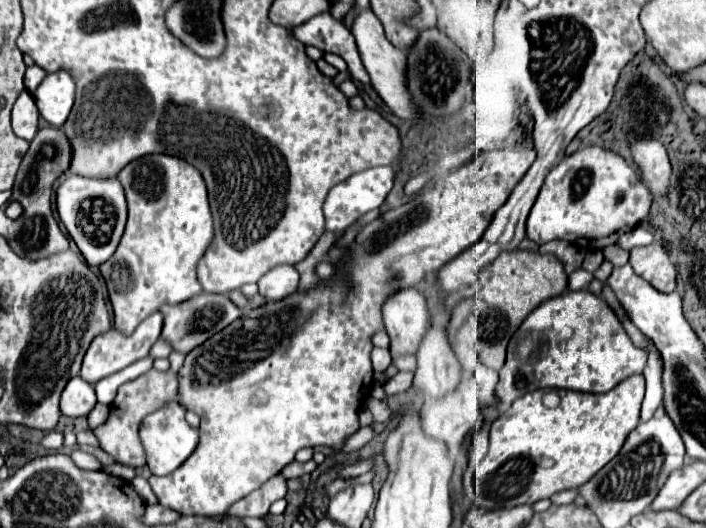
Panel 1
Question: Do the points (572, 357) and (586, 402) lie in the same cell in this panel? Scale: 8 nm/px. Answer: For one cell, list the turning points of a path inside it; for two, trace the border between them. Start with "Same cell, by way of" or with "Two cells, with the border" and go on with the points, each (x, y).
Two cells, with the border (557, 390), (566, 389), (580, 392), (604, 393), (612, 390), (616, 384), (625, 380), (628, 376), (643, 374)

